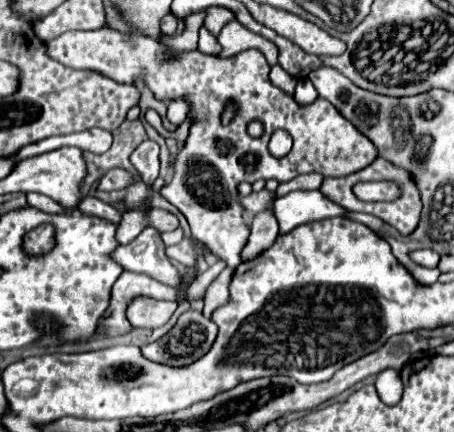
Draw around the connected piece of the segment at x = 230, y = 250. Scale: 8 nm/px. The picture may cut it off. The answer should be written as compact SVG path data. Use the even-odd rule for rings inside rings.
M102 27L96 31L70 31L46 45L50 57L66 67L98 71L118 83L134 83L136 77L142 75L148 87L154 91L154 95L162 101L188 97L188 101L192 103L190 115L196 117L198 123L192 125L186 143L178 149L176 161L170 163L174 177L170 183L162 187L160 195L188 219L192 237L204 243L210 249L210 253L222 259L230 269L236 269L242 263L240 251L244 249L250 235L250 225L246 223L244 207L238 203L240 199L238 185L242 181L248 183L254 183L258 179L290 181L302 173L320 173L328 177L324 179L320 193L330 201L338 203L340 207L348 211L362 211L377 216L402 235L410 235L418 227L422 201L412 181L412 175L408 175L404 167L396 167L386 159L374 161L378 157L376 145L366 135L356 131L353 124L338 113L332 103L318 97L310 79L298 81L294 97L288 95L286 91L278 91L278 87L270 83L271 67L258 50L242 51L240 55L232 57L210 57L200 51L168 53L166 45L152 45L148 37L124 35L110 27ZM230 101L236 103L238 111L232 117L230 125L224 127L220 123L220 117ZM252 119L260 119L260 123L264 125L264 133L258 139L250 137L246 131ZM276 129L286 129L294 139L292 151L282 159L272 157L268 151L270 135ZM206 165L212 165L216 171L214 177L216 183L212 185L208 179ZM382 179L400 183L401 195L397 200L364 203L356 199L356 195L352 193L352 187L360 181L382 181Z

